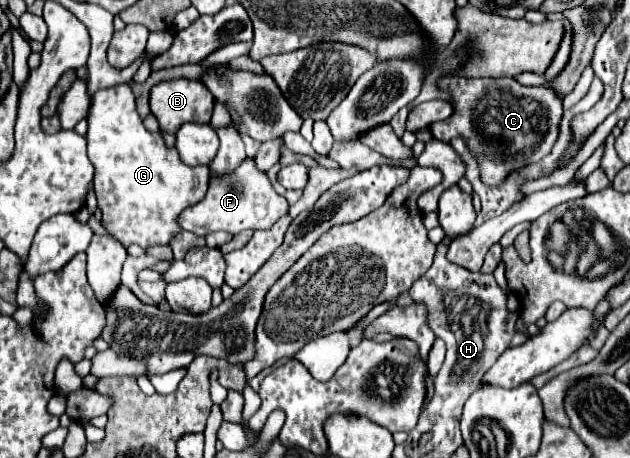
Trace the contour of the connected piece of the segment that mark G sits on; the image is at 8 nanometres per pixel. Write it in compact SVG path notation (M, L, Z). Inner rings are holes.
M128 84L92 94L86 140L88 158L96 168L94 192L108 234L124 246L168 244L182 230L176 222L178 214L204 198L210 178L208 166L186 166L176 148L166 148L160 134L144 128Z

